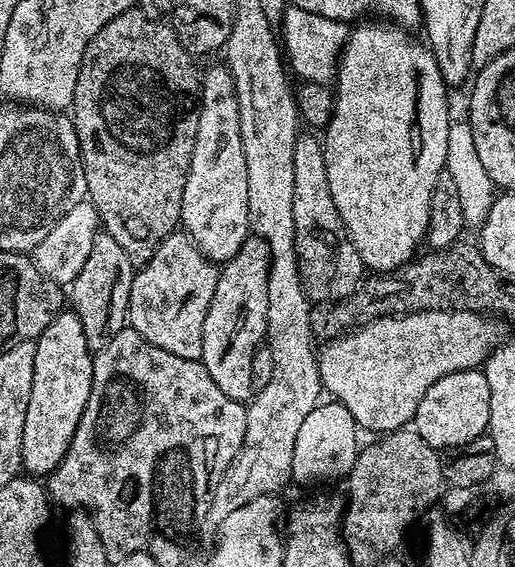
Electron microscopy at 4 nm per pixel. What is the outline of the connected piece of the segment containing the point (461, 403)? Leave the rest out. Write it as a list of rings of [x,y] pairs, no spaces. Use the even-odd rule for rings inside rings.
[[[473,369],[471,371],[450,373],[438,381],[434,381],[434,385],[430,385],[430,389],[426,389],[426,393],[418,405],[414,420],[414,428],[415,431],[421,435],[422,440],[428,443],[430,447],[437,449],[456,447],[452,449],[463,449],[469,445],[475,444],[477,442],[475,439],[478,438],[480,434],[485,434],[485,432],[488,431],[489,421],[490,381],[486,381],[483,370]]]

